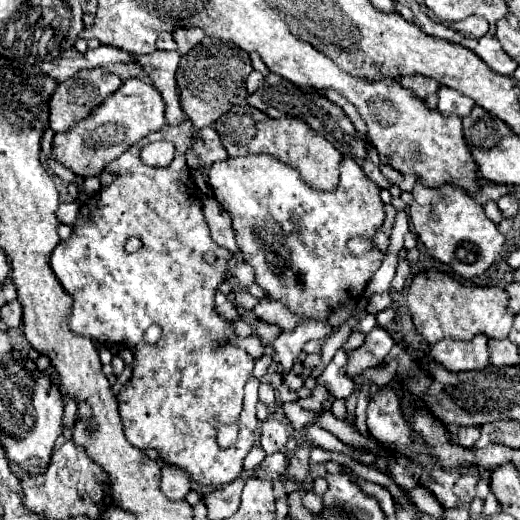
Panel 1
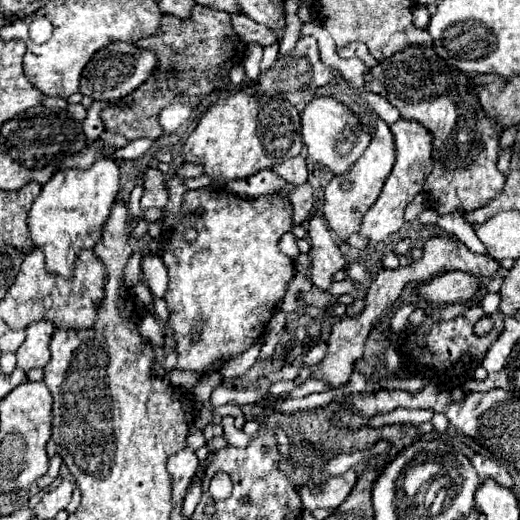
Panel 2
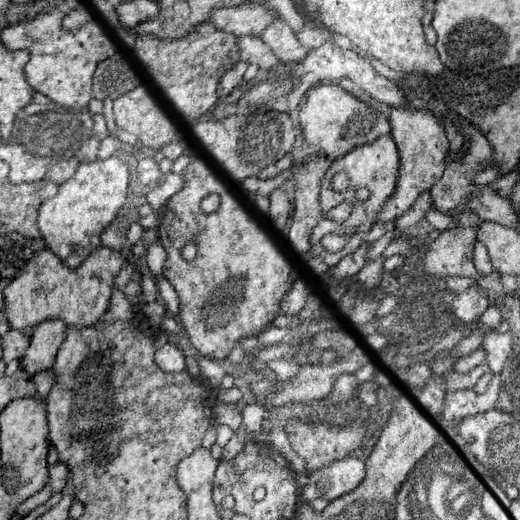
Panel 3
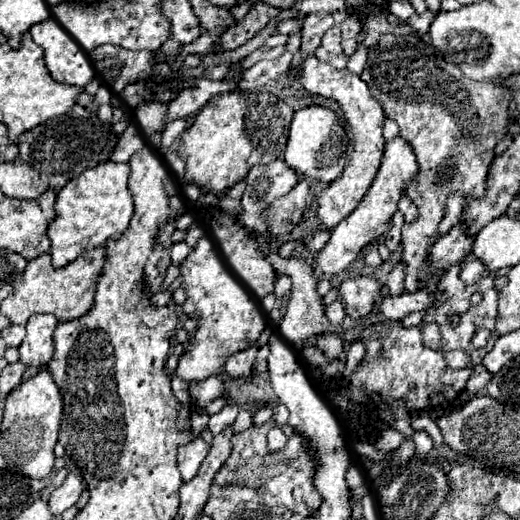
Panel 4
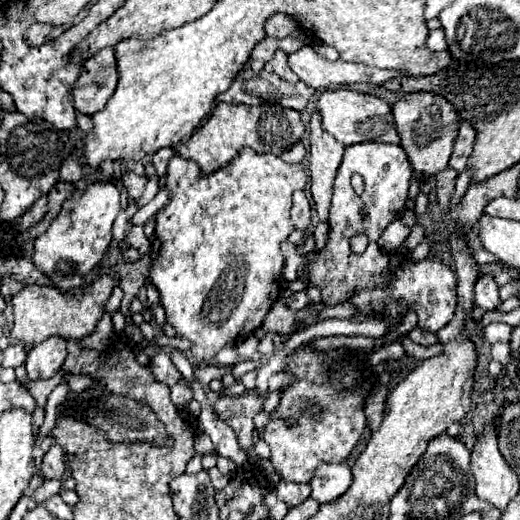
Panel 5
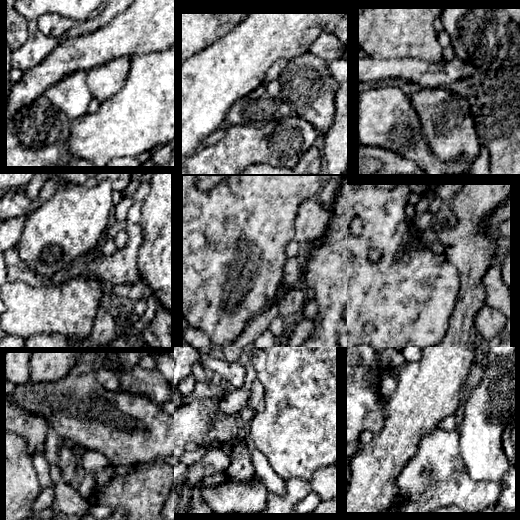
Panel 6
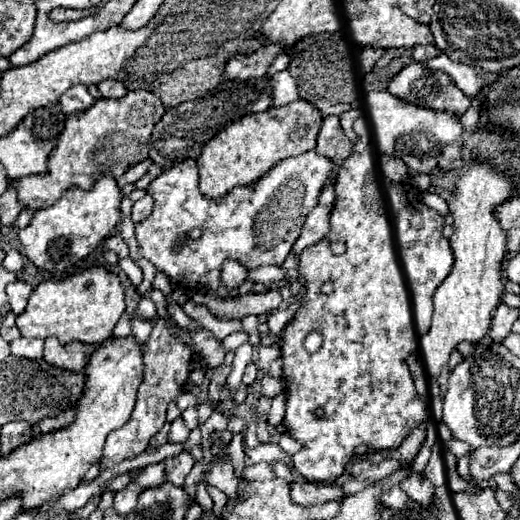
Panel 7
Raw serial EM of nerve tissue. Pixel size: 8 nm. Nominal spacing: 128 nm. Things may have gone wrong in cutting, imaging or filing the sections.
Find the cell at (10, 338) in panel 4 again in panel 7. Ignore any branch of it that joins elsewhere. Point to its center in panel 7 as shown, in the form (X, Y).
(30, 348)

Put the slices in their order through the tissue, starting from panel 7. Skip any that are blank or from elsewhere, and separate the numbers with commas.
7, 1, 6, 5, 3, 2, 4

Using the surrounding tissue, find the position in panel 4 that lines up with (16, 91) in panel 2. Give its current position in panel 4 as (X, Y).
(32, 93)

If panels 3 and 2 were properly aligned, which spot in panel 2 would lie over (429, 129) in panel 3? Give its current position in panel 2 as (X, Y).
(431, 122)

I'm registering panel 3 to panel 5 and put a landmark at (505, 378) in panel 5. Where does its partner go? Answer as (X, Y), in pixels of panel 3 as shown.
(499, 391)

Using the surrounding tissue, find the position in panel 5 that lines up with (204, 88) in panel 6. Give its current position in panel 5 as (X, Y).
(194, 65)

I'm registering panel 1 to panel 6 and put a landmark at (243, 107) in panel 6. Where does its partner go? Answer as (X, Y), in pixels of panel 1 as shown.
(284, 94)

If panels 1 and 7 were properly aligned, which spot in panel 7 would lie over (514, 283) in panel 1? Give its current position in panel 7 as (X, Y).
(11, 281)

